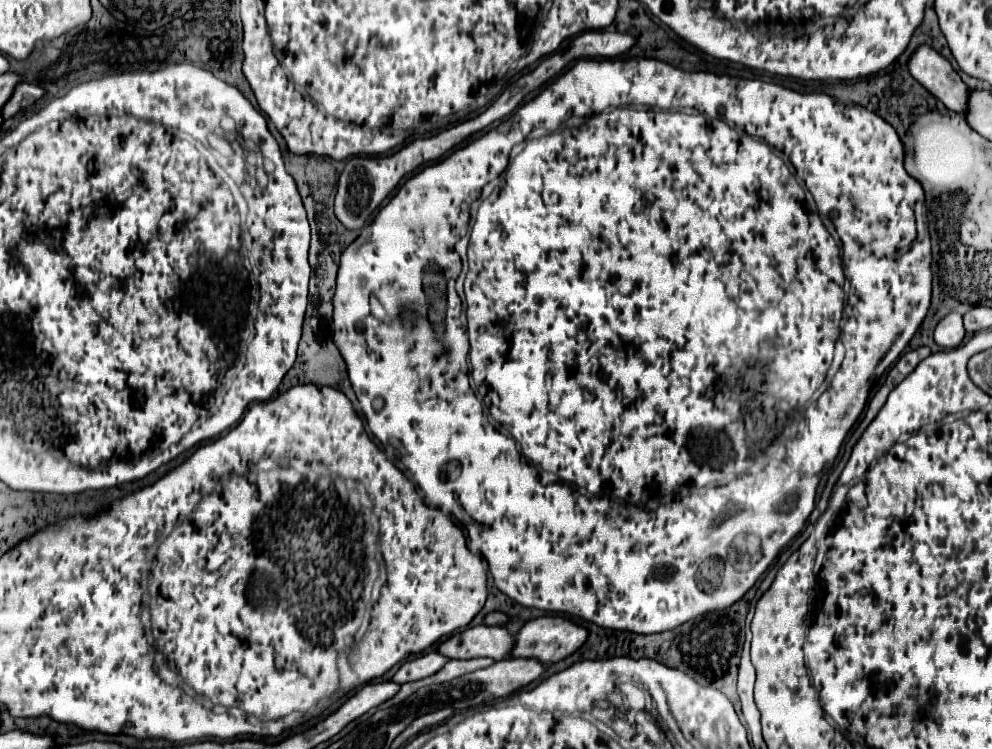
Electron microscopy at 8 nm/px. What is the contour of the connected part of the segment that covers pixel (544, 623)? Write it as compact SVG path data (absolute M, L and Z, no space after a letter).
M541 616L521 626L521 630L515 636L515 644L509 652L509 658L535 658L541 664L551 664L571 656L585 640L587 640L587 630L583 626L577 626L561 616Z

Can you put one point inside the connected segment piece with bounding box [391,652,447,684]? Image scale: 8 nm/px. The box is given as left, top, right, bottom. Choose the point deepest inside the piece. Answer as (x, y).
(428, 664)

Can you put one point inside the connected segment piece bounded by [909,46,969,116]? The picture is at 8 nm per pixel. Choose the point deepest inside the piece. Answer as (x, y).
(931, 69)

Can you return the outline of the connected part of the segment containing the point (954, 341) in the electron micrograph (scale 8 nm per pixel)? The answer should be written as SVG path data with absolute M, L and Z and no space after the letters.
M949 314L945 316L937 328L935 328L935 342L941 348L953 348L959 346L965 338L965 328L963 328L963 318L961 314Z

